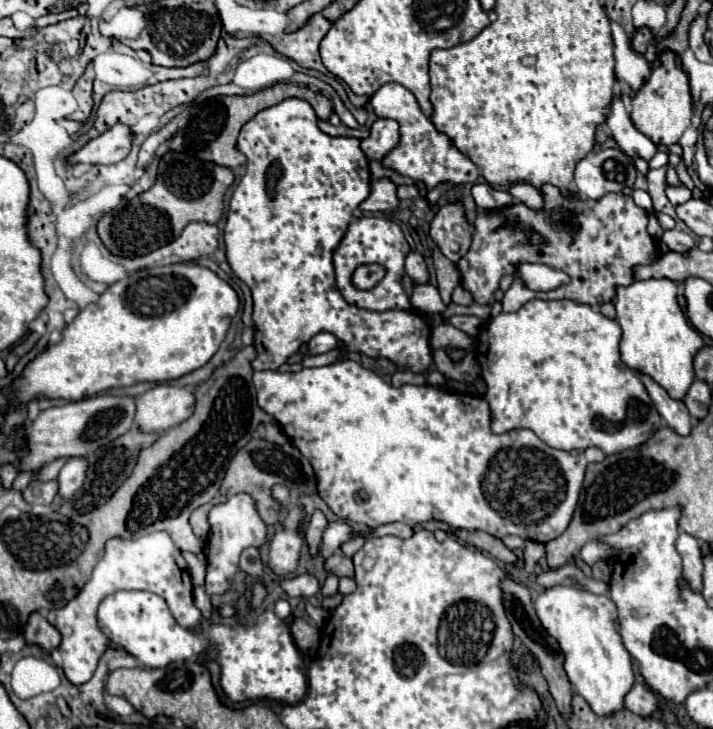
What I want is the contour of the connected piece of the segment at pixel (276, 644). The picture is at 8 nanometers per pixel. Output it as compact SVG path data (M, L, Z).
M266 610L258 616L254 626L224 626L216 624L210 628L210 640L218 648L218 664L222 666L222 688L232 702L242 700L278 700L284 704L298 704L306 690L306 672L300 652L292 640L290 628L276 618L274 612Z

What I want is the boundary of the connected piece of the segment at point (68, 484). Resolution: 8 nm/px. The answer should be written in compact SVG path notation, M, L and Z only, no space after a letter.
M70 458L64 468L58 474L60 484L60 496L70 498L76 490L80 490L80 484L84 484L84 472L88 464L84 464L84 458Z

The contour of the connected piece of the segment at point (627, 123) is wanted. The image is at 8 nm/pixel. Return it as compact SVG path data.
M612 98L610 102L610 110L606 114L606 126L610 128L612 138L628 156L632 158L640 156L644 160L650 160L656 154L656 144L634 128L620 98Z

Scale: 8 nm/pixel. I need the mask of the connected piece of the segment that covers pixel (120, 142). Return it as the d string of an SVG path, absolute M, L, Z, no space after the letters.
M116 124L68 156L70 164L114 164L130 152L130 128Z

